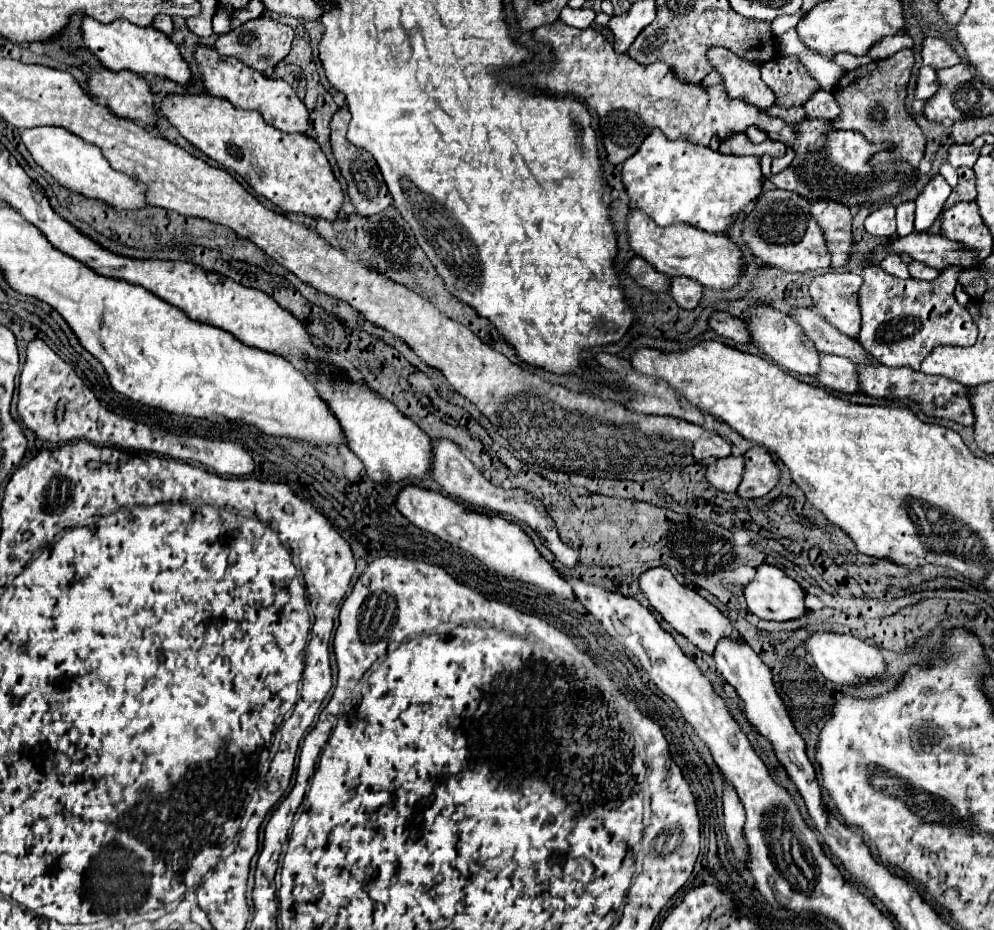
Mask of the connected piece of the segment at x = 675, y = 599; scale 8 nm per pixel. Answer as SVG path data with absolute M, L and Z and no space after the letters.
M652 568L648 572L644 572L640 576L640 588L646 594L646 598L650 600L652 608L656 612L660 612L660 616L682 636L686 636L696 648L700 648L704 654L712 656L716 650L716 644L722 638L730 638L730 640L740 640L738 630L734 628L734 624L708 600L704 600L700 594L696 594L694 590L678 584L678 580L672 576L672 572L668 568Z

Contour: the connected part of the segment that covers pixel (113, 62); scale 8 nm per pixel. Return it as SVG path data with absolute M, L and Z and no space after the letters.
M84 18L82 20L82 38L88 50L98 58L98 62L112 72L134 72L138 76L160 76L172 80L184 88L192 84L192 72L188 62L182 58L180 50L172 40L156 28L140 28L136 24L128 24L128 20L116 20L112 24L100 24L98 20Z

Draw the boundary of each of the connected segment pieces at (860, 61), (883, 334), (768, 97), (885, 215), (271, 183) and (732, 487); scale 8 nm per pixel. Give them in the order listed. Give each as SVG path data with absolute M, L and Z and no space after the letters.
M836 54L836 56L834 56L834 62L836 62L838 66L842 66L844 70L852 72L852 70L856 70L856 68L860 68L860 66L864 66L864 64L870 64L870 62L872 62L872 58L870 58L870 56L852 56L852 54Z
M878 266L864 268L862 276L866 282L860 288L860 344L880 360L880 364L890 368L908 366L914 370L920 370L922 360L936 346L972 346L976 342L978 328L966 308L954 298L954 286L958 284L960 272L962 268L946 268L938 280L922 282L912 278L898 280Z
M724 48L708 50L708 60L714 66L714 70L724 76L728 96L748 96L748 102L756 104L758 108L774 106L776 96L762 82L760 66L742 60Z
M882 206L866 218L866 232L876 238L892 238L896 234L894 206Z
M210 94L166 96L162 102L162 114L190 144L218 164L240 174L256 194L282 208L286 216L306 214L328 222L336 220L344 202L344 192L314 138L306 134L278 132L264 122L260 112L234 108L228 100Z
M744 456L720 458L706 468L706 480L722 492L736 492L742 482L742 474L744 474Z

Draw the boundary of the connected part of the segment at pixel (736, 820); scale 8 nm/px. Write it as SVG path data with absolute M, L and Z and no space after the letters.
M724 784L724 818L726 818L726 834L728 842L734 850L734 856L746 862L746 844L742 838L742 826L744 826L744 808L732 790L732 786Z

